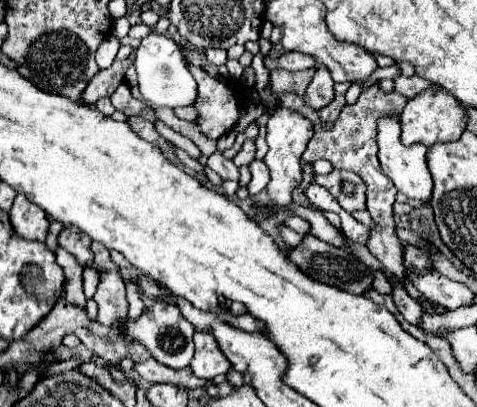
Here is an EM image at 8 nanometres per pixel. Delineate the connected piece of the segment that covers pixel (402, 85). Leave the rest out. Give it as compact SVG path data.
M400 75L400 77L394 79L394 83L396 83L396 85L394 85L394 91L402 93L402 95L406 95L406 97L416 97L418 93L426 91L426 87L434 87L434 83L418 77L418 75L414 75L414 77L404 77L404 75Z

